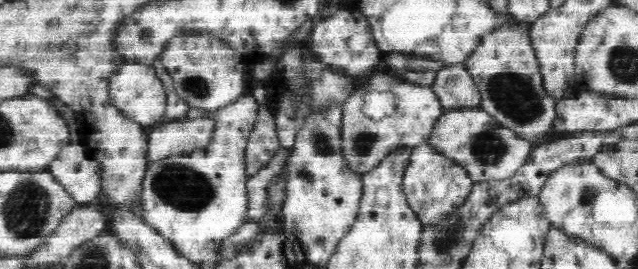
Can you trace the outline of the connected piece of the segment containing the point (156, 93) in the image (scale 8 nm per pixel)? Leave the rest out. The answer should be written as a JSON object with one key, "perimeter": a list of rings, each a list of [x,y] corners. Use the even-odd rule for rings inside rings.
{"perimeter":[[[126,62],[120,68],[114,68],[108,78],[108,97],[112,104],[126,117],[138,124],[154,124],[160,118],[165,120],[167,105],[166,89],[160,82],[152,66]]]}

